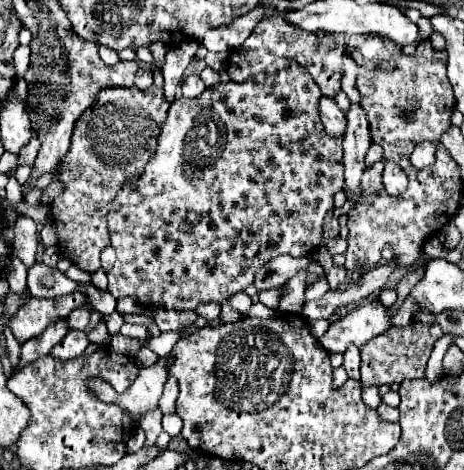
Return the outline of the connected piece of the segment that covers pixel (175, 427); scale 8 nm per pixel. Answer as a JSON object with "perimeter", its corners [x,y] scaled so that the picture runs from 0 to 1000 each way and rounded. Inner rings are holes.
{"perimeter":[[[375,877],[375,881],[353,881],[349,889],[349,911],[353,919],[362,919],[366,928],[384,928],[392,915],[392,889]]]}

